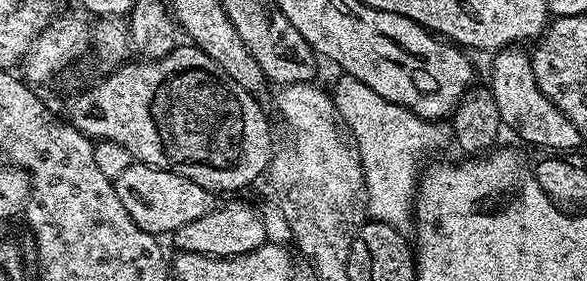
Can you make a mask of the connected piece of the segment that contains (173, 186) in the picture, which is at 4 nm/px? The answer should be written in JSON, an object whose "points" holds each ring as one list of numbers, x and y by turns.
{"points":[[135,161,114,181,118,201,122,201,122,209,144,231,157,237,167,236,177,231,182,225,196,221,214,206,213,192,202,185,182,177,178,173,163,171,157,167,148,167,145,163]]}

